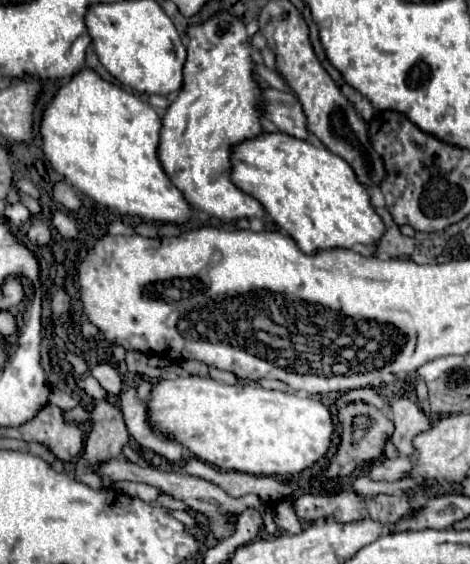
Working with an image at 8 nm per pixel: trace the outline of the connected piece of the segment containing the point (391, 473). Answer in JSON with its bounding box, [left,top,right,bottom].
[368,457,414,481]

